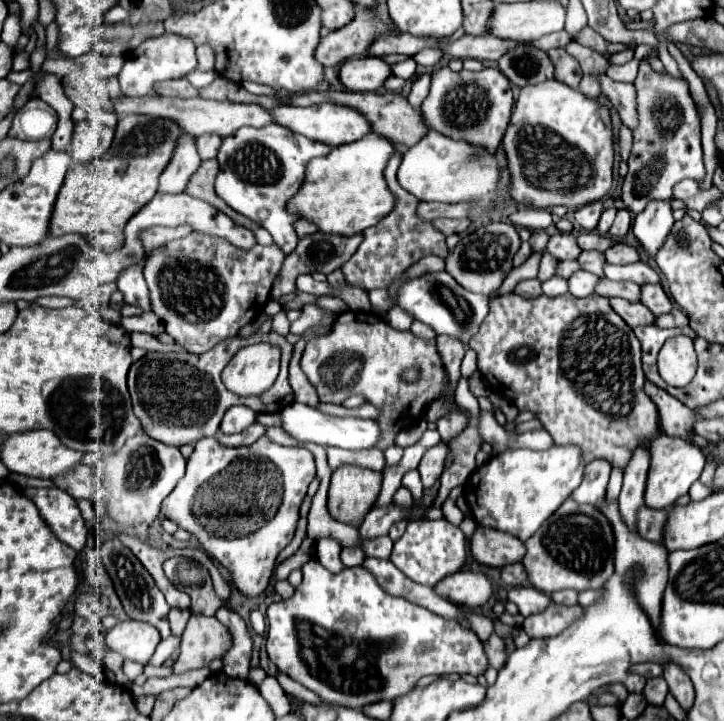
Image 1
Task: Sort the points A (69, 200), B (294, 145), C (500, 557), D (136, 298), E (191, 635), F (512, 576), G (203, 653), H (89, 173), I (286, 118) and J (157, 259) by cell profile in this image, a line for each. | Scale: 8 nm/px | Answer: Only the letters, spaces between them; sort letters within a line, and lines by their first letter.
A H
B
C
D
E G
F
I
J

